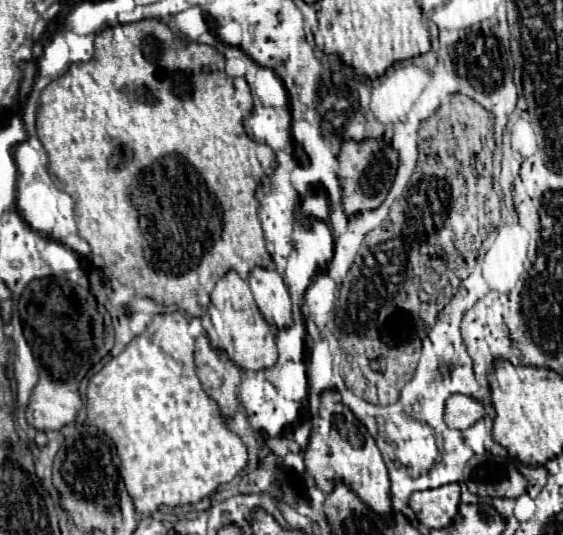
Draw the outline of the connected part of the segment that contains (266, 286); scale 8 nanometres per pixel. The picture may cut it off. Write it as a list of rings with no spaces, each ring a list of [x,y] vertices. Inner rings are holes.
[[[254,268],[248,276],[248,284],[262,316],[270,324],[276,324],[280,328],[292,324],[290,294],[276,270]]]

